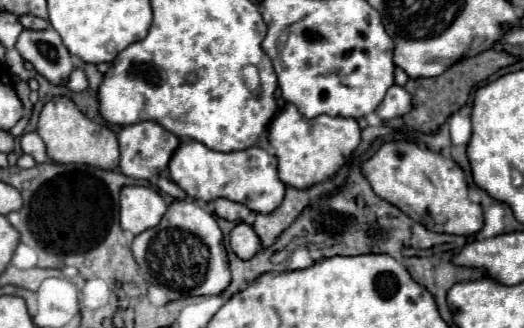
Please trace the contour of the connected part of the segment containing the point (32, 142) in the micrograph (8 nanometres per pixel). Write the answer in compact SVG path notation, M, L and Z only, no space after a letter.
M24 133L22 139L20 139L20 145L22 145L22 151L26 155L32 155L36 163L44 163L48 157L46 157L46 147L44 147L44 141L40 139L38 133Z

